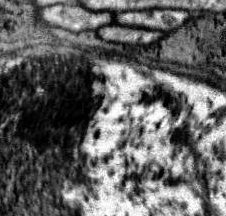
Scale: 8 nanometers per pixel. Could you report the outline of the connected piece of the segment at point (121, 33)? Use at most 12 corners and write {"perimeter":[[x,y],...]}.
{"perimeter":[[118,23],[98,29],[106,41],[124,45],[152,45],[164,31]]}

